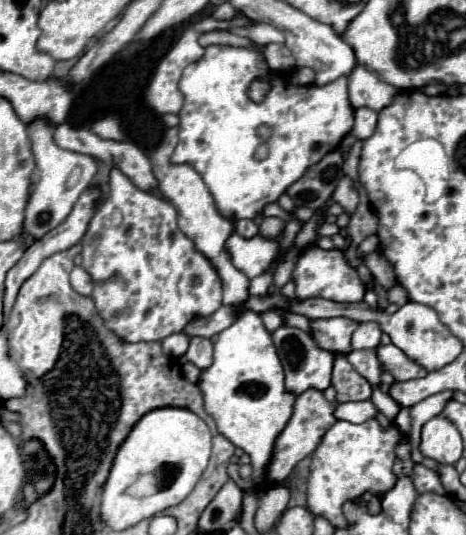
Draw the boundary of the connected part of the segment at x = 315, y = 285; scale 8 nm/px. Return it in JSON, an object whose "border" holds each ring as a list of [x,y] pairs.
{"border":[[[310,245],[302,249],[302,253],[296,259],[296,267],[292,271],[292,279],[296,283],[296,297],[298,299],[310,299],[310,297],[322,297],[336,303],[356,303],[364,299],[366,287],[360,281],[356,269],[352,269],[344,253],[340,249],[320,249],[318,245]]]}

